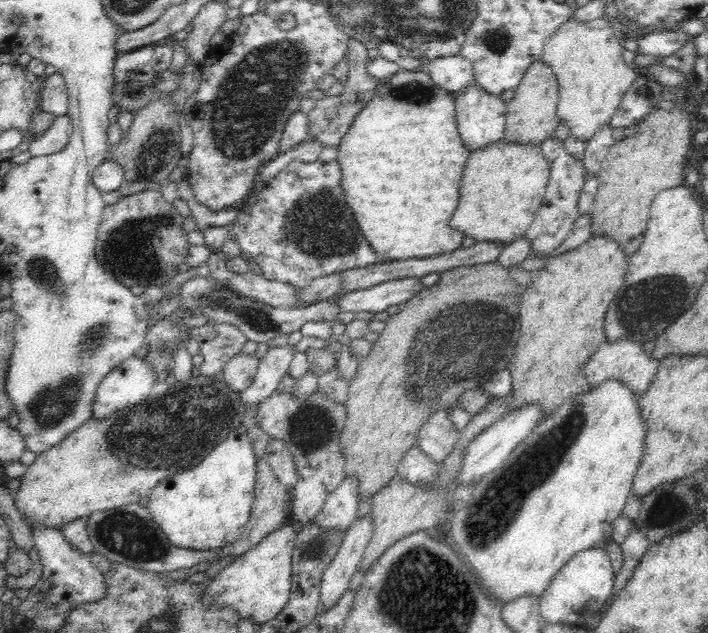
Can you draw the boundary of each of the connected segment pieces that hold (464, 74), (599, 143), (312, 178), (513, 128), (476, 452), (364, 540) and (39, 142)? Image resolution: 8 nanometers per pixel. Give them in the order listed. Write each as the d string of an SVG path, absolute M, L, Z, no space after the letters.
M460 54L430 59L426 70L440 88L454 94L475 80L473 64Z
M610 122L604 124L588 142L585 143L583 162L586 180L590 179L595 172L599 172L602 161L609 155L615 140L612 136L613 127Z
M338 158L328 163L292 160L262 188L256 204L239 207L229 236L252 256L253 266L264 278L289 282L300 289L318 276L377 263L377 255L346 204L340 180Z
M541 59L528 66L522 80L514 88L514 97L505 102L507 106L504 139L516 143L542 145L544 140L555 136L558 124L557 102L559 84L553 70Z
M538 403L526 404L522 408L512 408L488 425L472 442L466 447L463 454L463 467L458 475L457 482L478 482L488 472L504 464L509 454L520 444L532 431L542 422L543 411Z
M371 512L358 516L350 524L350 528L345 530L341 547L321 578L319 603L321 609L334 606L338 598L346 591L352 576L359 569L366 545L373 534Z
M68 114L55 118L52 127L46 134L36 138L30 142L28 153L34 156L54 155L56 152L63 150L70 140L73 132L72 119Z

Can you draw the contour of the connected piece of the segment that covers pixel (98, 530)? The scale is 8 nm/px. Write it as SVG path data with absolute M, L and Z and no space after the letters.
M141 502L93 512L87 518L87 527L96 552L106 556L112 563L127 564L132 568L150 572L167 573L180 568L190 568L200 562L212 562L223 549L223 546L212 550L192 550L174 546L145 503Z

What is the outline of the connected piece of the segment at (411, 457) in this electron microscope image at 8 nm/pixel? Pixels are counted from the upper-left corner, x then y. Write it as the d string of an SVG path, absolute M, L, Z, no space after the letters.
M414 443L400 458L397 476L414 483L428 483L438 476L439 463Z

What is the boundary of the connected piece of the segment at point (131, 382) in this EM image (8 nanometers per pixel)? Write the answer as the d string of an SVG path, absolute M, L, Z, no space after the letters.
M127 358L101 380L93 417L104 418L118 409L139 405L152 396L156 379L155 368L145 358Z

